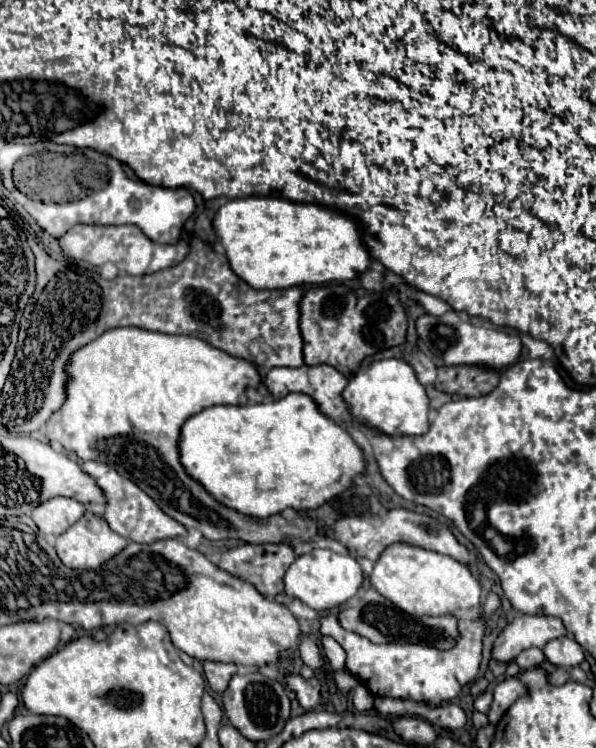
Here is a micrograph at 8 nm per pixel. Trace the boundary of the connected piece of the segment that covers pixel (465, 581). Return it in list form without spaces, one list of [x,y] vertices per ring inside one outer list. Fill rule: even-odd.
[[[395,543],[389,545],[375,563],[371,585],[399,609],[421,615],[451,615],[481,605],[481,585],[471,575],[467,565],[461,565],[449,555],[427,551],[421,547]]]

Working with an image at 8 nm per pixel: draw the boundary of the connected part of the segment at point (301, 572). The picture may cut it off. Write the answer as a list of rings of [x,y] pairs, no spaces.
[[[313,549],[293,561],[285,573],[285,593],[289,597],[301,599],[315,611],[335,609],[357,595],[363,583],[363,573],[359,563],[351,555],[339,555],[329,549]]]

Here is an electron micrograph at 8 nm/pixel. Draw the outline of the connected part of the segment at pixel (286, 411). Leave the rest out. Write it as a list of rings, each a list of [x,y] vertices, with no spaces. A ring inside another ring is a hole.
[[[301,393],[259,405],[213,405],[191,415],[181,427],[179,459],[189,477],[201,483],[215,501],[251,517],[271,517],[287,507],[295,511],[317,509],[343,493],[353,477],[365,469],[363,451],[351,435],[323,415],[311,397]]]

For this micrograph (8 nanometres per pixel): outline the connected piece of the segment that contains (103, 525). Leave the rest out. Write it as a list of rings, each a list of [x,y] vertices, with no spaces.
[[[89,513],[87,517],[81,517],[75,525],[71,525],[65,533],[61,533],[57,537],[55,543],[55,551],[61,559],[61,563],[69,569],[97,569],[103,563],[107,563],[111,557],[115,557],[121,549],[125,549],[127,539],[117,535],[115,531],[111,531],[111,527],[107,525],[107,521],[95,513]]]

